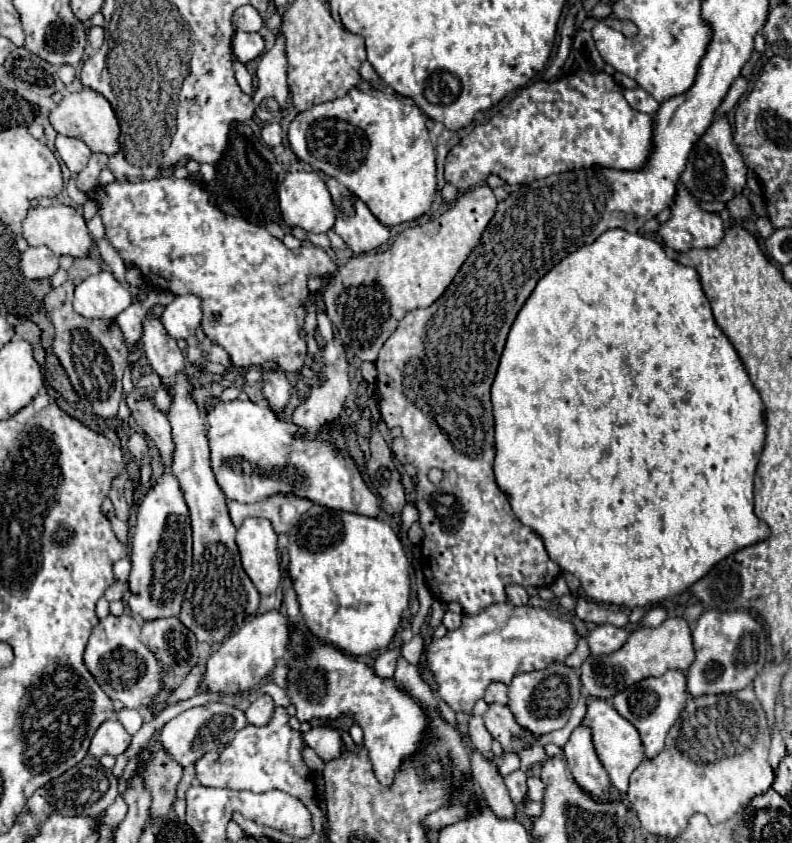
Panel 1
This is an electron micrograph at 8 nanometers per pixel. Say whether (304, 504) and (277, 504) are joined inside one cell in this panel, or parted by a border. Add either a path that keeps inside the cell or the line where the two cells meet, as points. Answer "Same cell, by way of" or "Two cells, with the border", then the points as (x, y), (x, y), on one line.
Same cell, by way of (283, 501)

